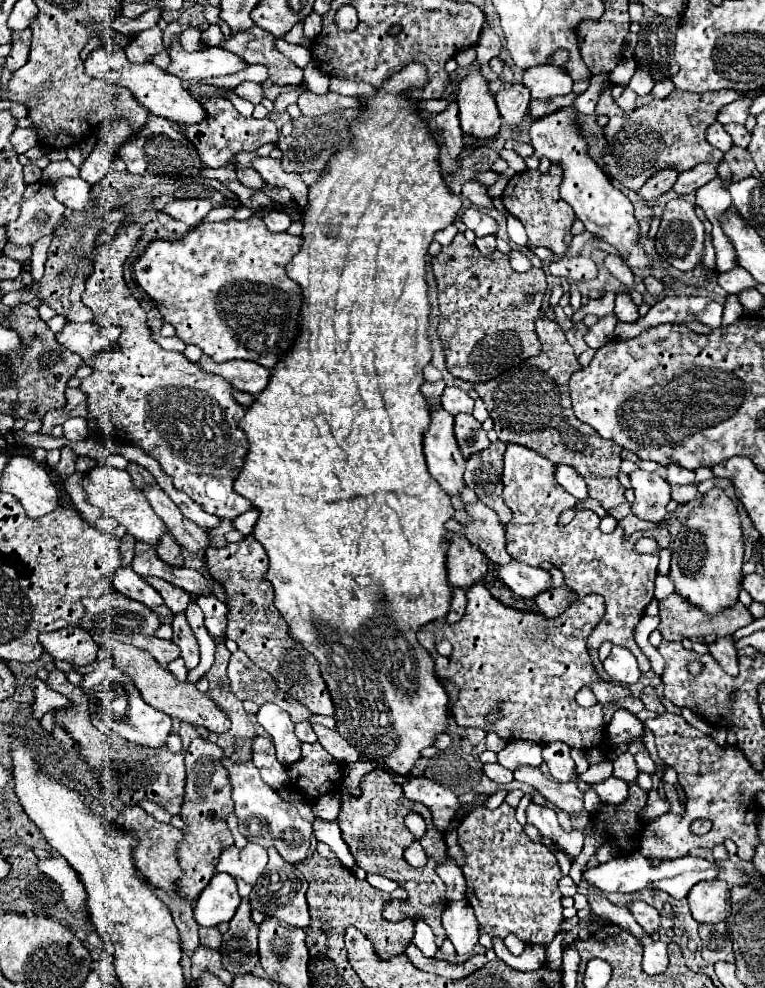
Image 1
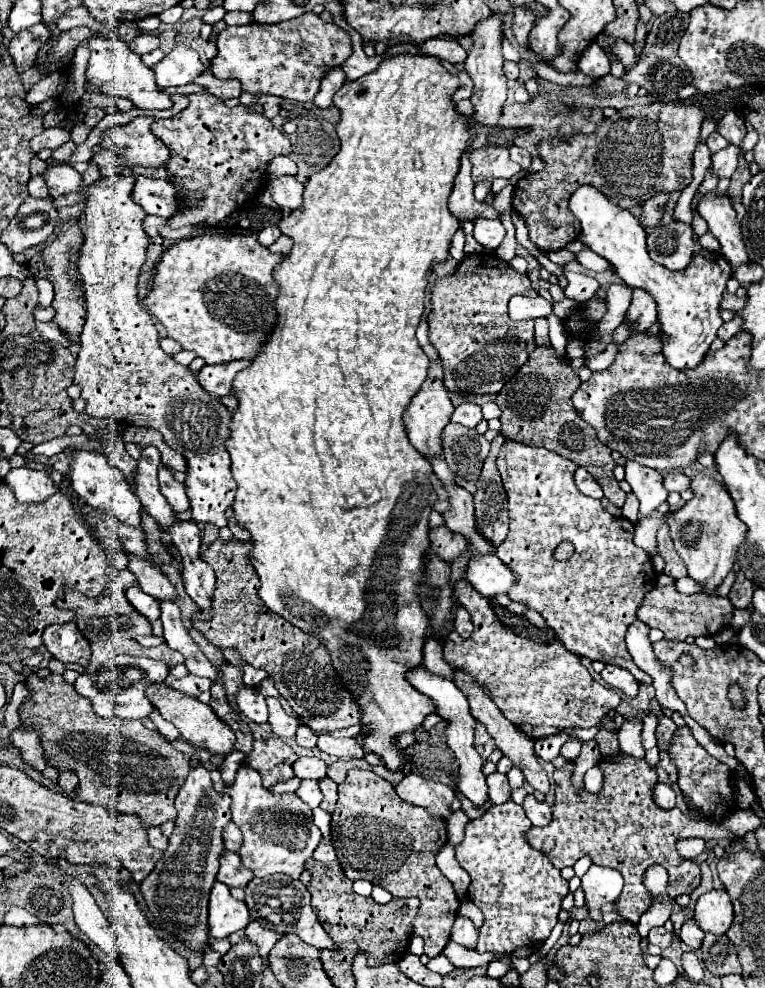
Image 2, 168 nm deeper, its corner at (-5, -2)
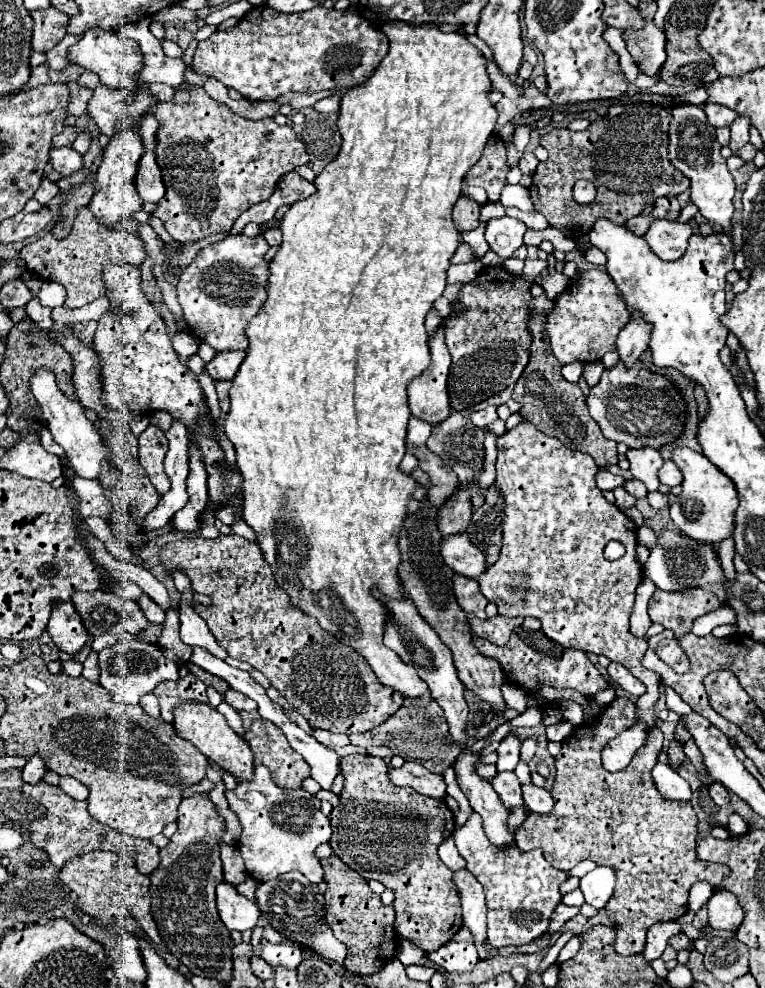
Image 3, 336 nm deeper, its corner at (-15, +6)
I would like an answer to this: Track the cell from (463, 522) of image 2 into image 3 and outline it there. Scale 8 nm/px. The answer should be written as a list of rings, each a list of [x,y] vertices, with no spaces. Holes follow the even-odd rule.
[[[414,447],[412,449],[414,457],[418,459],[418,467],[428,475],[430,479],[430,503],[436,507],[442,507],[444,499],[448,499],[448,495],[452,491],[456,491],[458,487],[458,479],[456,473],[446,467],[444,463],[440,463],[440,459],[436,459],[436,455],[432,455],[432,451],[428,451],[428,447]]]

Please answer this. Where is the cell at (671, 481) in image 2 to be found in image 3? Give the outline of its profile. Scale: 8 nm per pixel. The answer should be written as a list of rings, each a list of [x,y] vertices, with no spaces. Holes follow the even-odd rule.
[[[664,461],[664,465],[662,465],[660,471],[658,471],[658,479],[660,479],[662,485],[676,487],[676,485],[680,485],[682,475],[680,475],[680,469],[678,469],[672,461]]]

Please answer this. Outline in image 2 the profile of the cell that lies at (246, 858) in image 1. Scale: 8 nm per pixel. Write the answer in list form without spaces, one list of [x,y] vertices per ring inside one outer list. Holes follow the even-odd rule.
[[[222,851],[220,855],[220,871],[218,881],[222,881],[228,887],[246,887],[246,883],[254,877],[250,869],[246,869],[240,861],[240,855],[234,851]]]

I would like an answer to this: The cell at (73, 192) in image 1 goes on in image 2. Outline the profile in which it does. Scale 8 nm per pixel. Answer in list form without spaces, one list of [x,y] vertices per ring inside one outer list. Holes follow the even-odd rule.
[[[52,165],[50,169],[46,169],[44,179],[54,199],[64,197],[68,193],[80,193],[84,189],[82,175],[70,165]]]

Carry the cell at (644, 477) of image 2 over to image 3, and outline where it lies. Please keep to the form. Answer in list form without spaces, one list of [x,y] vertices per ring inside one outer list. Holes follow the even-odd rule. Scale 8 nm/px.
[[[642,447],[642,449],[628,449],[626,459],[630,463],[630,473],[634,479],[642,481],[648,491],[658,491],[660,481],[656,481],[656,471],[662,467],[664,459],[654,447]]]

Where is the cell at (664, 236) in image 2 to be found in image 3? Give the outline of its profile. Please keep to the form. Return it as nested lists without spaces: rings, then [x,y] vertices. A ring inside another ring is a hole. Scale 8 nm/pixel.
[[[654,219],[644,239],[656,257],[664,261],[676,261],[680,259],[680,255],[684,255],[690,235],[692,235],[692,229],[688,223]]]

